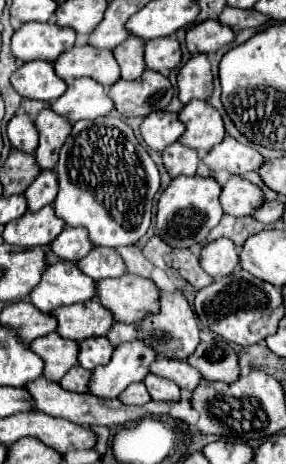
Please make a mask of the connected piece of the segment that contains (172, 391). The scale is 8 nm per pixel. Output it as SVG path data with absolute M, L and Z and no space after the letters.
M148 374L144 378L144 384L146 384L152 400L178 400L180 398L180 388L168 378Z

